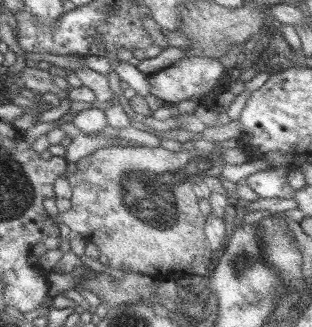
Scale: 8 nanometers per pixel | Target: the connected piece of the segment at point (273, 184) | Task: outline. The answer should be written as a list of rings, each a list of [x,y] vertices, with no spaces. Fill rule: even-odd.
[[[276,168],[276,170],[263,170],[250,174],[243,183],[259,194],[259,198],[294,198],[293,190],[289,186],[287,175],[289,170]]]

